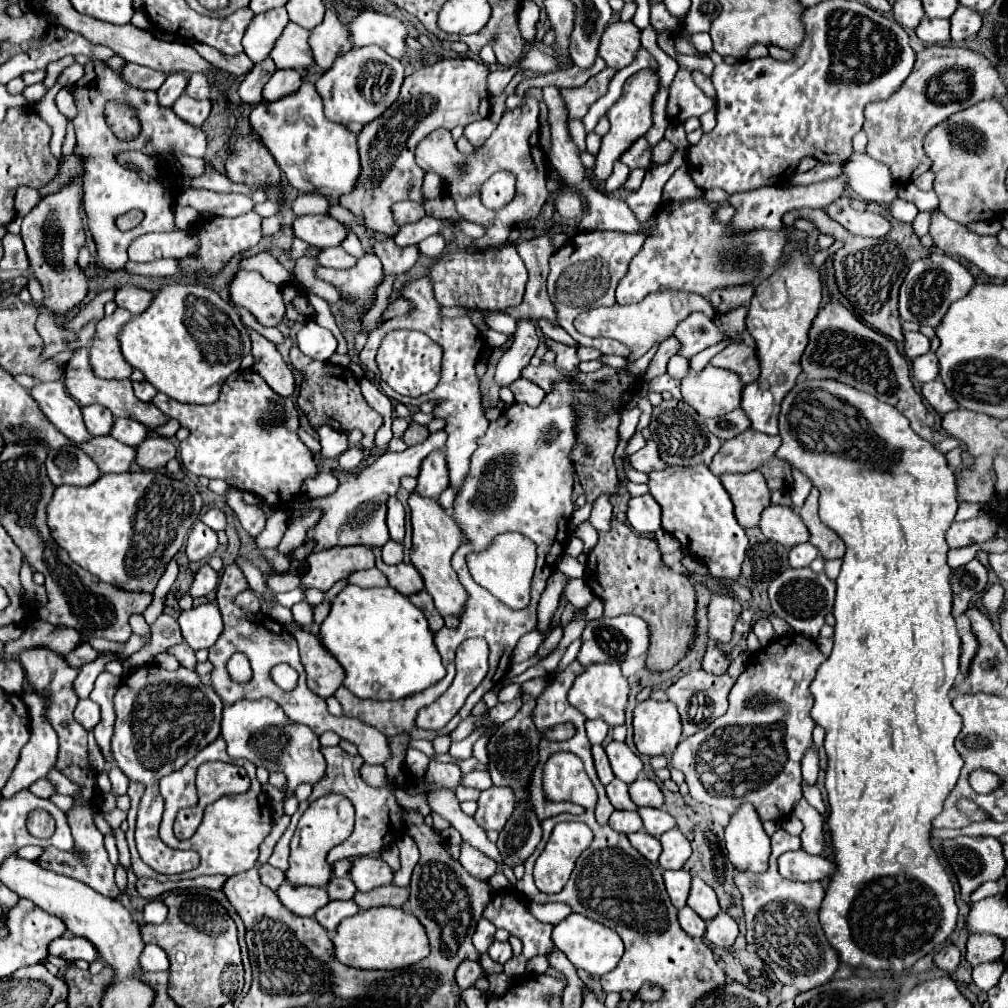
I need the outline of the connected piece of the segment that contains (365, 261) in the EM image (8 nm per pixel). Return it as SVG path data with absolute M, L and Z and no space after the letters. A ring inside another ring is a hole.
M366 252L362 258L356 260L354 268L348 270L334 270L334 268L318 268L316 274L336 286L338 292L350 294L356 298L354 302L344 302L342 314L346 318L358 318L364 312L364 304L374 298L374 290L382 280L382 264L376 254Z

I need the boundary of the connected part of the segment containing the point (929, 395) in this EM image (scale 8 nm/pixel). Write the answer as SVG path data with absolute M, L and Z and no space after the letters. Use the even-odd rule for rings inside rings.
M940 378L922 384L922 394L924 394L924 398L930 402L930 406L932 406L938 414L942 414L942 416L958 408L956 400L948 394L948 390L944 388L944 384L942 384Z

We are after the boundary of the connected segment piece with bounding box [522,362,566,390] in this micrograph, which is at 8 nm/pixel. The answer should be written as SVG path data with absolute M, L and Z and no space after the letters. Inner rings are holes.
M542 362L540 366L528 366L528 368L522 372L522 378L526 378L526 380L538 384L538 386L544 388L544 390L550 390L552 382L558 380L560 376L566 376L566 374L558 372L556 366L546 364L546 362Z

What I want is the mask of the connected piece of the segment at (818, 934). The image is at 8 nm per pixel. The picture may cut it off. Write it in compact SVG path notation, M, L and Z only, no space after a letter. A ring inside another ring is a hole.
M778 830L772 836L770 868L762 874L736 872L734 882L742 894L744 918L746 918L746 942L756 946L756 954L774 970L782 984L792 984L800 992L826 984L836 968L838 954L824 938L818 922L818 906L824 896L820 882L792 882L780 876L776 860L784 852L798 850L800 838Z

